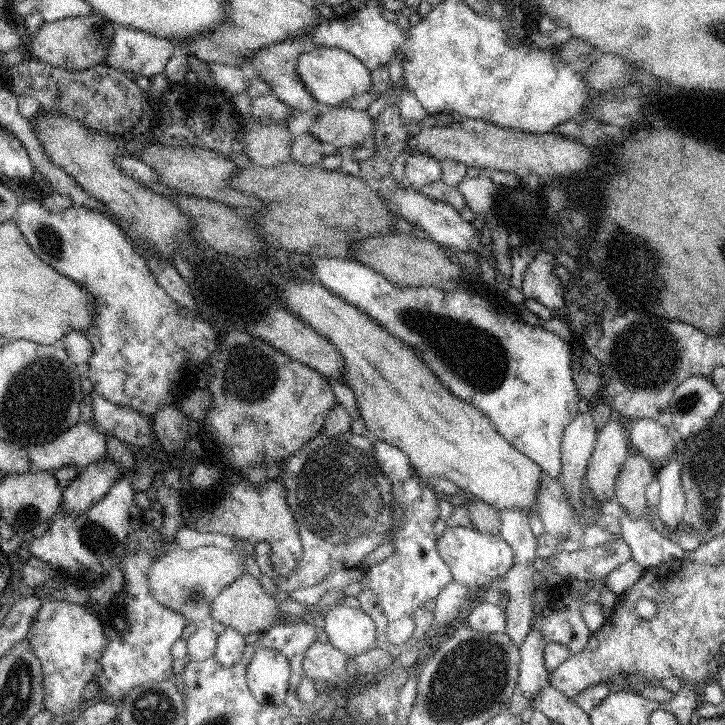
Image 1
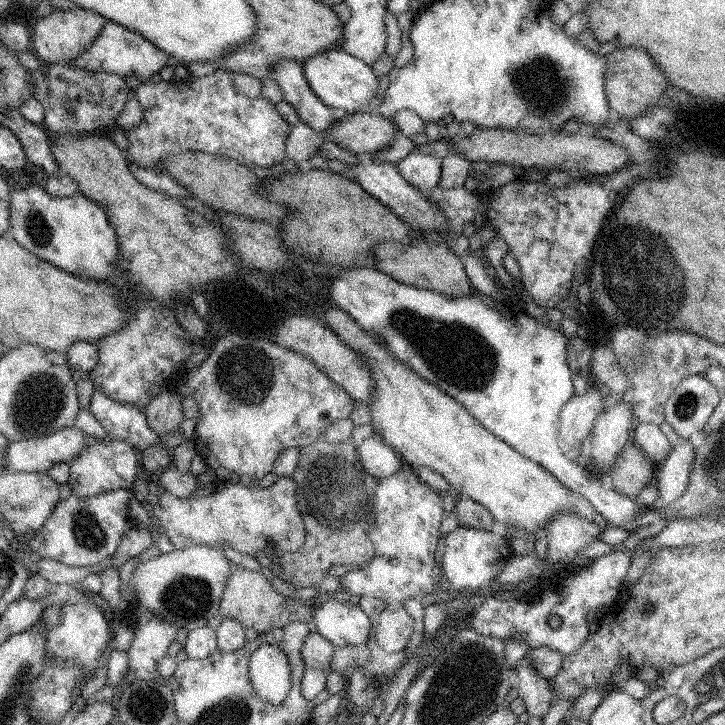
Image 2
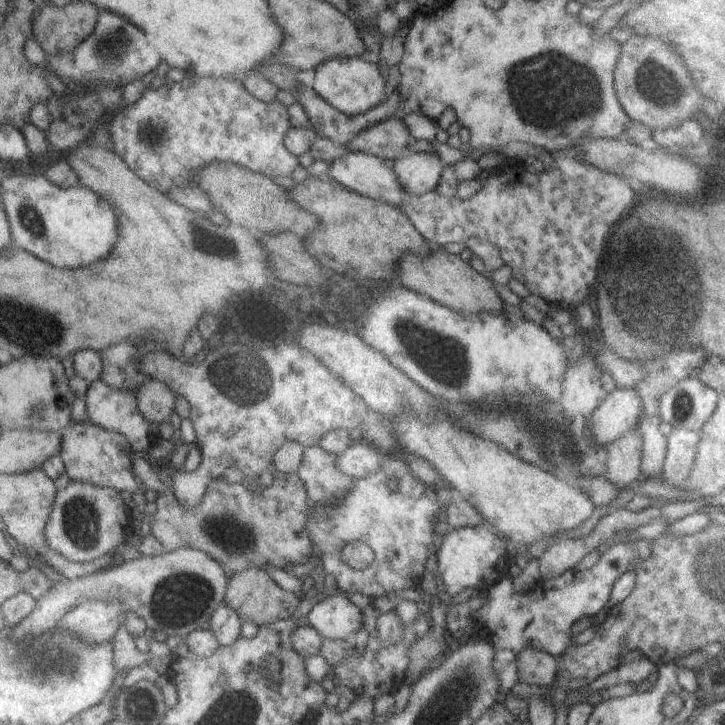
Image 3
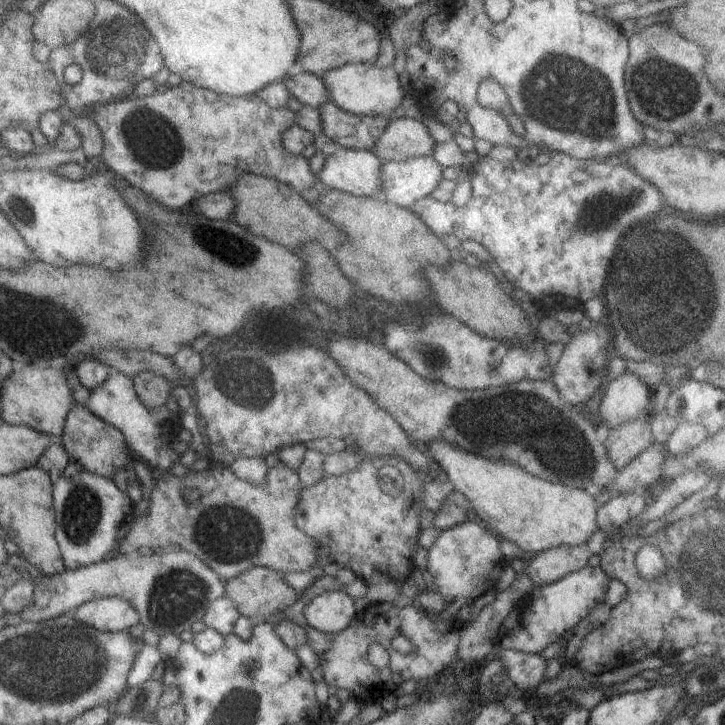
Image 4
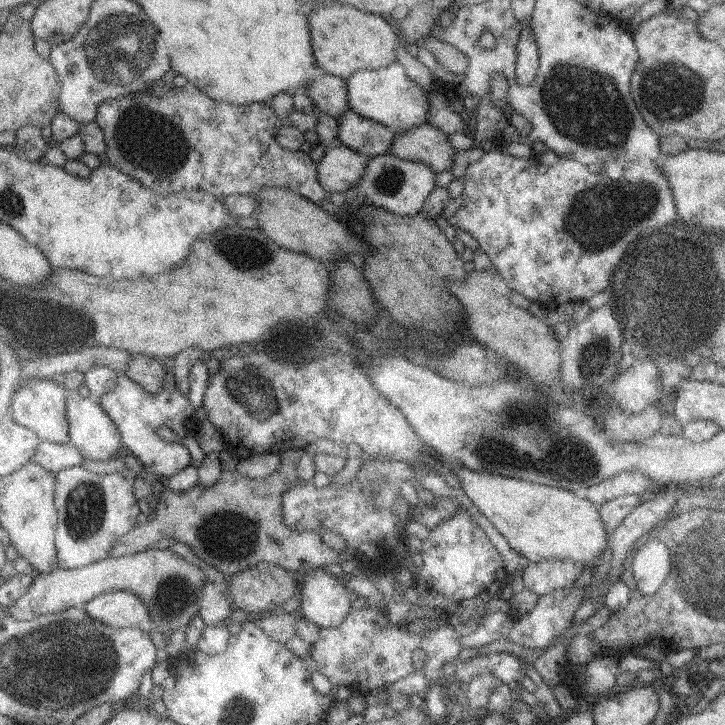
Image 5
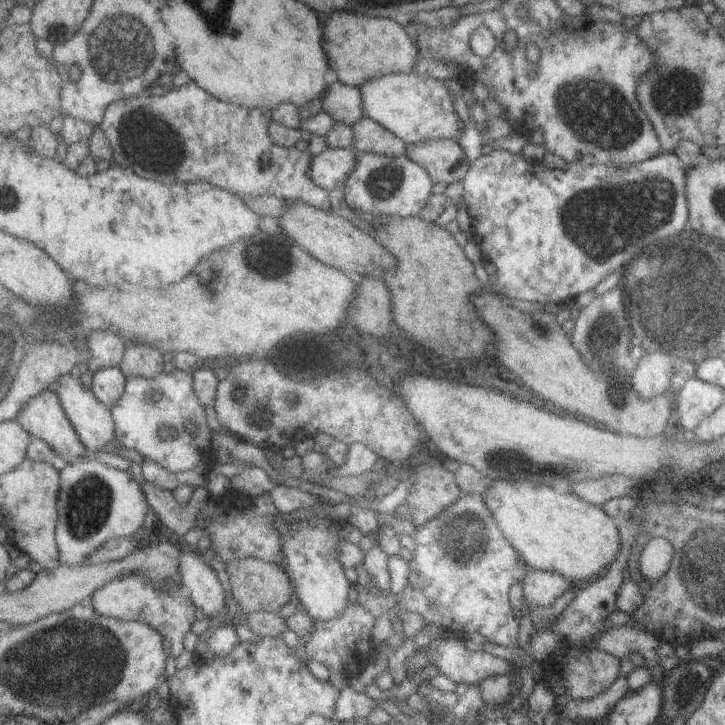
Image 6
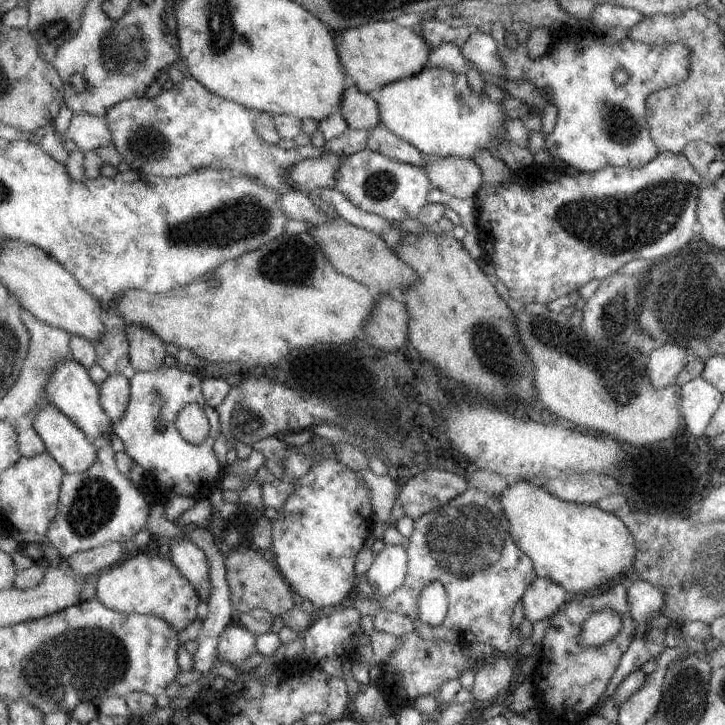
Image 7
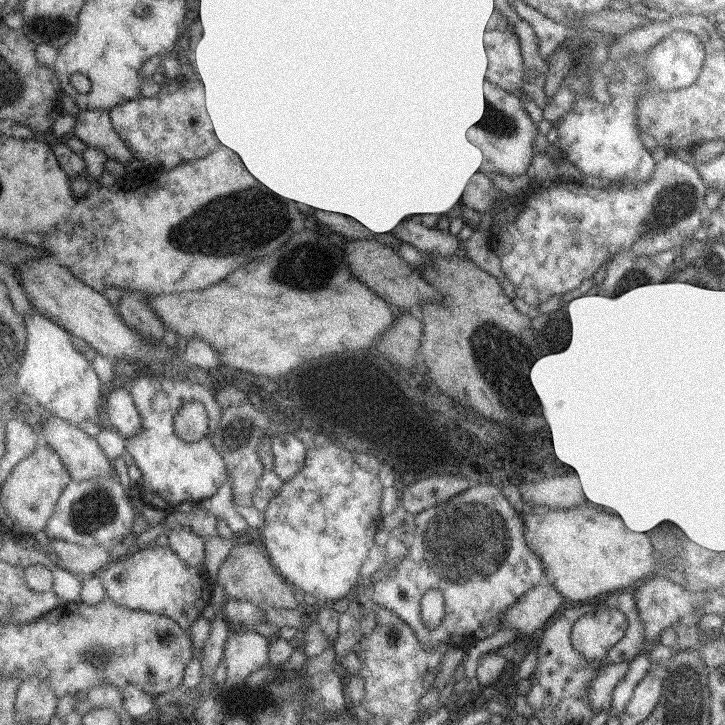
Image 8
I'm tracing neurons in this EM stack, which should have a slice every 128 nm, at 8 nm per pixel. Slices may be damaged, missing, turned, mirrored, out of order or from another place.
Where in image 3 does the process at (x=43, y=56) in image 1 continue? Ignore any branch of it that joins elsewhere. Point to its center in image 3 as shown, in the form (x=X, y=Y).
(x=60, y=30)

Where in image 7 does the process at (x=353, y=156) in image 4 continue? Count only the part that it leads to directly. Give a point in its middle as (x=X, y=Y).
(x=308, y=176)

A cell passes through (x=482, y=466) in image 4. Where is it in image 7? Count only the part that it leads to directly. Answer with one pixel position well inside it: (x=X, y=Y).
(x=578, y=546)

